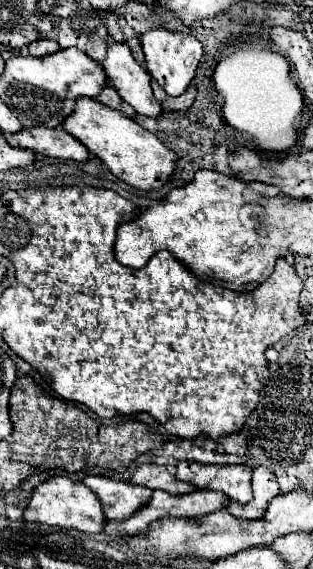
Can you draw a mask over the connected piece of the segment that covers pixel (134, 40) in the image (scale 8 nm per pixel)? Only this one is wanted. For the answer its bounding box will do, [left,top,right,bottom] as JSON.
[120,20,144,64]

